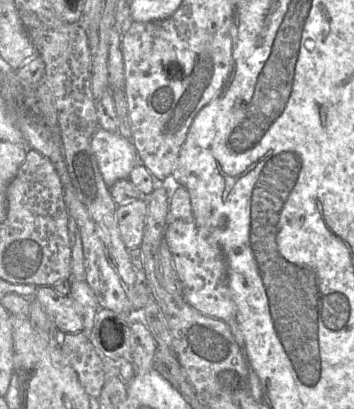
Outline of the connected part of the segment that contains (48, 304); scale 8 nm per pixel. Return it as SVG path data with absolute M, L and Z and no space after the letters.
M37 286L33 298L39 301L59 331L73 334L83 330L82 309L71 296L62 296L49 286Z

